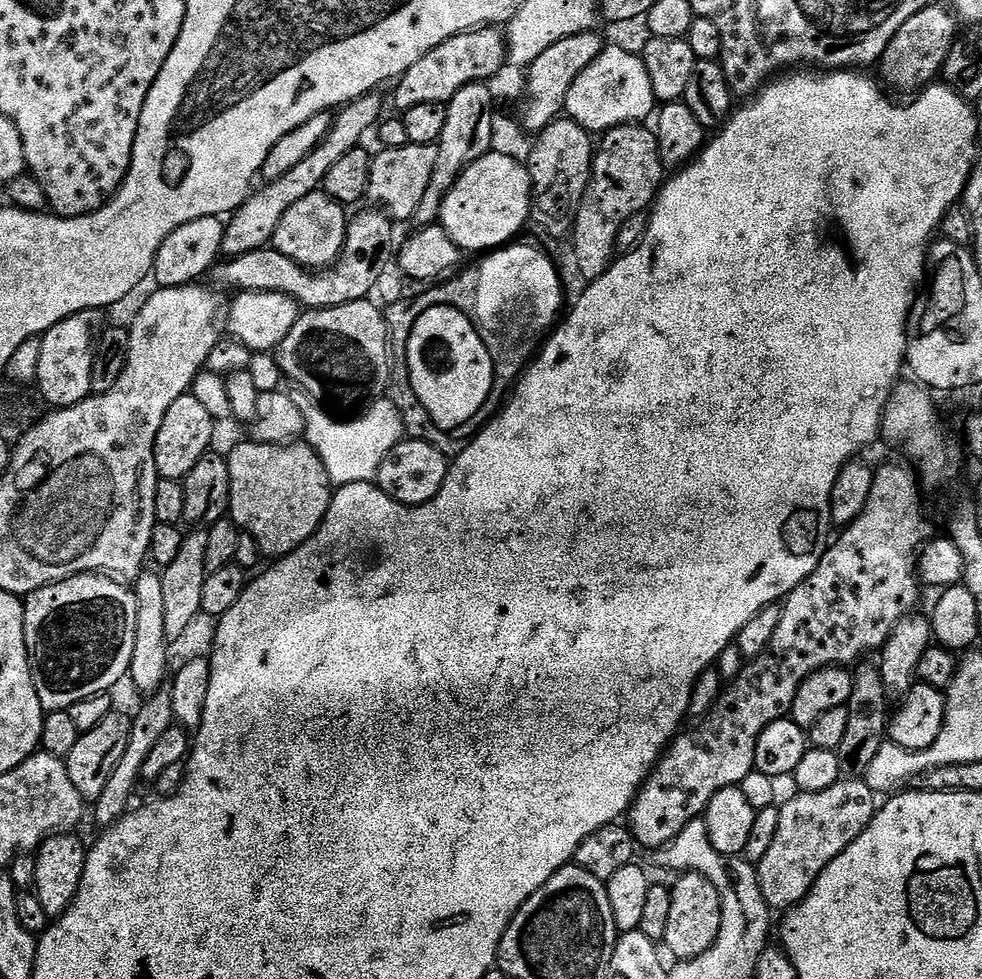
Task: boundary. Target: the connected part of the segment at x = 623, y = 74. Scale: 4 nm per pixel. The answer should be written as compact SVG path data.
M605 46L602 54L598 54L598 58L594 58L578 78L574 78L564 99L563 111L567 119L578 122L586 131L603 134L619 124L647 121L647 116L649 119L653 115L657 104L643 59L624 48Z

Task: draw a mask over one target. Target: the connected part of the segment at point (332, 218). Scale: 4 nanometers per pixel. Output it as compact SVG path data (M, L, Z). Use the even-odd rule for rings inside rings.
M322 190L306 194L286 214L282 214L282 222L278 222L278 230L274 230L271 247L277 248L286 258L294 258L303 268L323 270L331 268L332 263L344 249L344 239L350 219L345 205L338 203L333 196L327 196Z

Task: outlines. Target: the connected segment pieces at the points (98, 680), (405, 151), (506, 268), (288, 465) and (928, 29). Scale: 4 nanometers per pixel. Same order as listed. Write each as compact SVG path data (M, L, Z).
M108 574L71 576L30 593L24 600L26 650L34 690L38 690L45 713L63 712L99 692L111 693L112 687L128 676L134 654L134 622L138 622L135 591Z
M407 144L397 148L381 147L372 158L368 175L367 199L387 212L393 221L411 221L418 210L418 202L430 186L430 174L434 174L434 162L438 162L435 144Z
M512 242L503 248L489 251L481 259L485 259L481 264L457 271L451 278L437 283L428 293L418 297L418 302L412 301L412 306L422 302L418 310L420 316L430 310L428 304L432 307L457 308L469 316L492 359L497 389L507 384L515 385L519 381L534 353L541 347L546 333L561 315L560 276L551 258L532 244L520 243Z
M247 442L227 457L230 470L230 519L268 558L279 558L302 546L324 521L334 485L307 442L257 444Z
M929 3L927 8L918 10L918 14L906 18L906 22L898 26L898 34L890 38L890 46L886 46L884 55L878 61L878 69L880 68L881 72L879 75L885 85L897 84L900 88L916 90L925 82L937 79L936 71L938 73L941 71L958 40L956 37L958 21L943 3L940 4Z

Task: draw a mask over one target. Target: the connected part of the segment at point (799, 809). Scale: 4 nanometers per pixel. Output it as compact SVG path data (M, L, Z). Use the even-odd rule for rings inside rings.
M842 778L834 786L830 786L830 790L797 791L795 795L785 804L779 805L778 832L774 834L770 850L766 850L764 857L758 861L756 869L760 879L760 889L769 909L772 910L777 910L776 908L791 910L802 903L806 894L810 894L820 872L826 870L826 866L830 866L830 862L834 862L834 858L838 858L838 854L842 854L842 850L846 850L846 846L850 846L850 842L854 842L854 838L862 834L862 830L866 830L866 826L878 811L877 793L872 792L868 783L862 778Z

